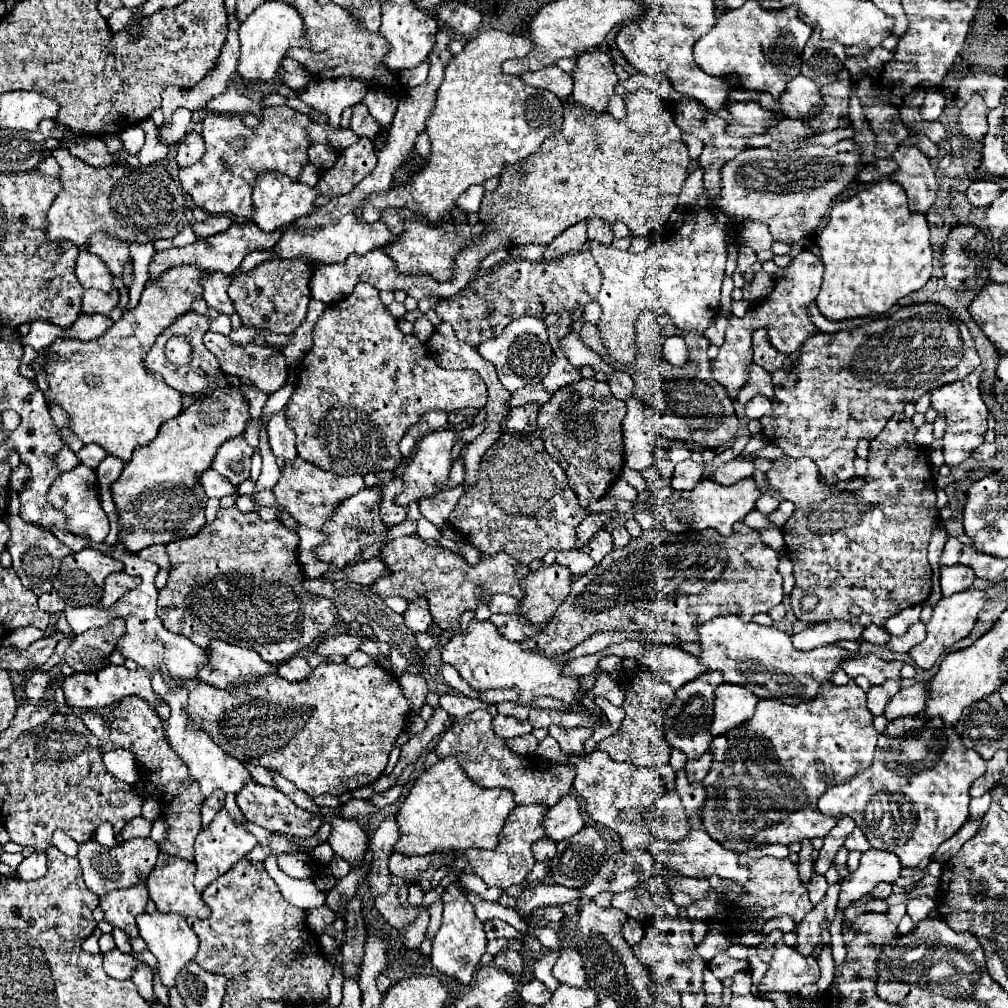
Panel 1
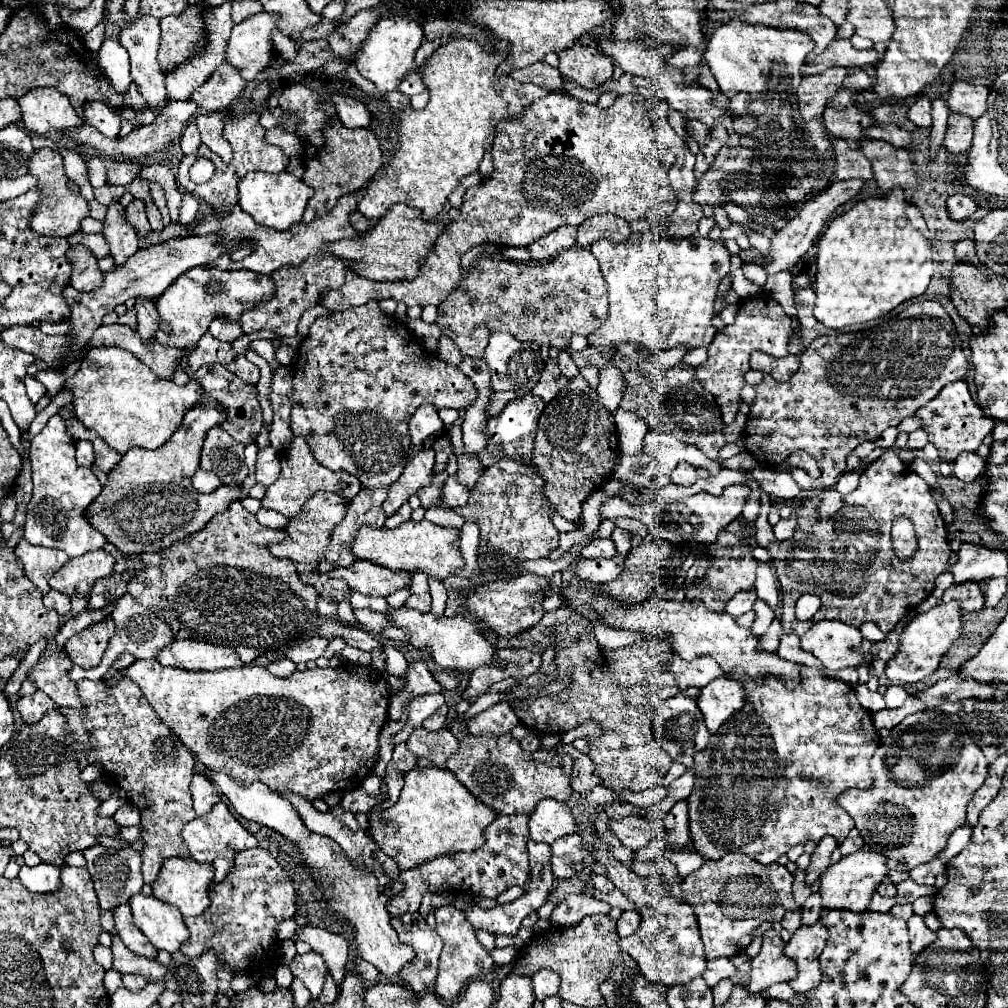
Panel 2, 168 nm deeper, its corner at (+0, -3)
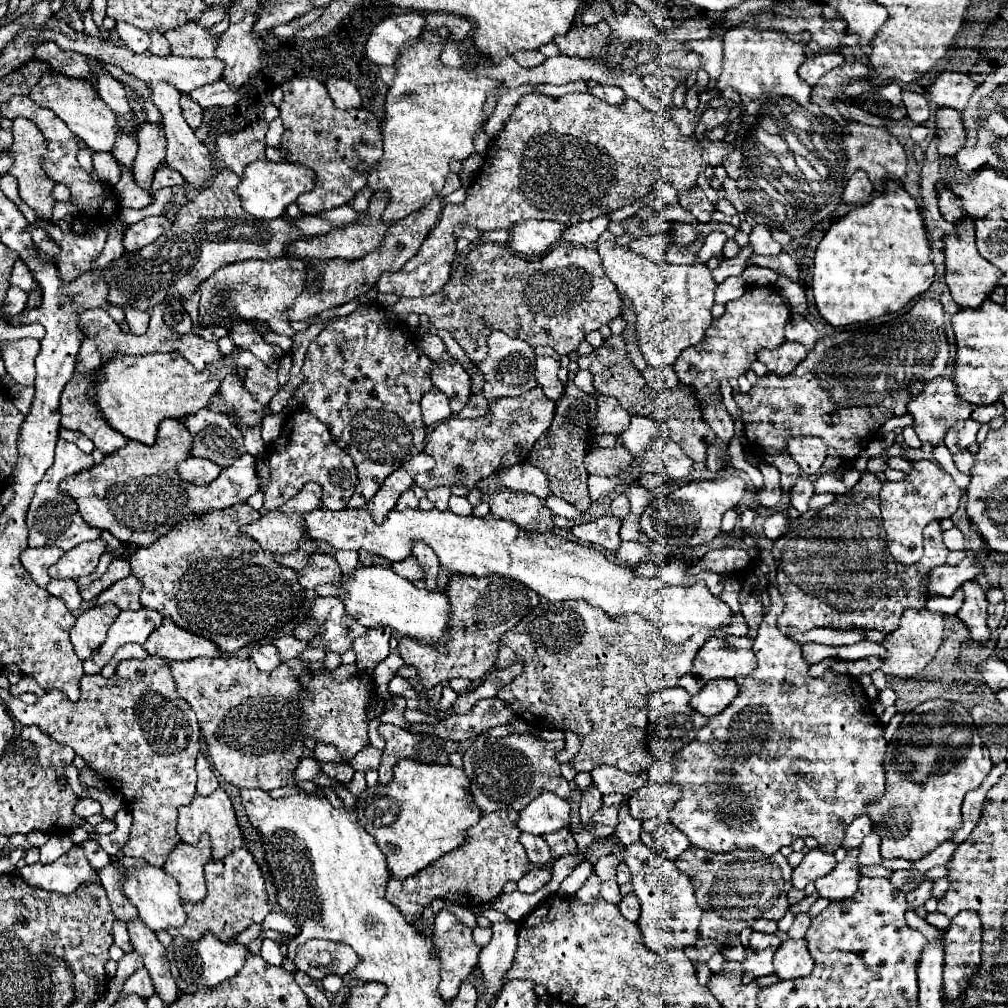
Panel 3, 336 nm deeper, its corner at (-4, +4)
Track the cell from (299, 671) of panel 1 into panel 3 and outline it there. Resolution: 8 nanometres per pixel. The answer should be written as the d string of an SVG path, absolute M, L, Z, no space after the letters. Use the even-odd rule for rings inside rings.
M263 645L263 647L253 649L253 651L251 651L251 657L253 657L255 665L257 665L261 671L273 671L273 669L277 669L279 665L283 665L283 659L279 659L277 647L273 647L273 645Z

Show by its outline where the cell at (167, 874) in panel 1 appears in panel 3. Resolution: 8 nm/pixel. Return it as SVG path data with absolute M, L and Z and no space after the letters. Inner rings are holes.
M201 837L201 841L197 845L179 843L169 853L169 859L165 861L163 869L167 875L171 875L179 883L179 887L181 887L179 895L183 901L197 903L207 895L203 867L209 861L211 861L209 837Z

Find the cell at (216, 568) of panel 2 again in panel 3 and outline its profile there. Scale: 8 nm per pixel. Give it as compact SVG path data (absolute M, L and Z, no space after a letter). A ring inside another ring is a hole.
M237 503L229 509L209 511L201 517L189 515L151 547L141 547L131 555L131 573L141 581L141 605L157 609L163 617L177 617L177 625L213 641L223 653L235 653L247 645L273 643L281 635L295 631L295 621L303 623L311 601L299 583L299 571L277 563L275 553L259 547L257 541L239 533L241 525L259 519L259 511L247 503Z

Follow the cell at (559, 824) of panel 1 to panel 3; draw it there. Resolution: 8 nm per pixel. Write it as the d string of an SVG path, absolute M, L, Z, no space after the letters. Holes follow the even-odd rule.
M553 793L537 795L523 811L517 827L525 833L547 835L571 825L569 803Z

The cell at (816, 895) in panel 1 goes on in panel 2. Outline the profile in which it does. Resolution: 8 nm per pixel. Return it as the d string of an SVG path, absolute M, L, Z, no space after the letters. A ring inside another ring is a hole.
M813 894L811 898L807 898L807 902L805 902L805 912L801 914L803 916L803 926L813 926L819 918L821 918L821 910L823 910L823 906L821 906L821 896L819 894Z

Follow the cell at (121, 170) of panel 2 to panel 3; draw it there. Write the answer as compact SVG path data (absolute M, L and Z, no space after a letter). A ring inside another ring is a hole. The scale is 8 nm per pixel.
M161 163L155 172L152 185L151 185L151 196L156 193L161 187L177 187L177 185L183 185L183 177L171 169L167 163Z

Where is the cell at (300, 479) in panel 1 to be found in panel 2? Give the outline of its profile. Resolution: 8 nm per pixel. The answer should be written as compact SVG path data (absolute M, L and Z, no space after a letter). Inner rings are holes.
M295 436L291 440L291 444L287 448L283 448L283 452L281 452L281 474L267 488L267 494L261 500L261 508L275 510L275 512L279 512L279 514L283 514L287 518L293 518L293 514L299 514L301 512L301 506L305 504L305 498L313 496L319 490L339 494L345 500L353 500L359 494L359 490L361 490L361 482L353 474L349 474L349 472L343 472L343 470L341 472L333 472L333 470L325 468L323 464L319 464L313 458L311 448L305 442L305 438Z

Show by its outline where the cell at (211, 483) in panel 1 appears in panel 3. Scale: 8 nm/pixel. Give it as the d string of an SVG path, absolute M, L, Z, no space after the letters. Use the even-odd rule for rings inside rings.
M189 457L177 467L179 475L193 483L193 485L209 485L219 477L221 467L209 459L199 459L199 457Z

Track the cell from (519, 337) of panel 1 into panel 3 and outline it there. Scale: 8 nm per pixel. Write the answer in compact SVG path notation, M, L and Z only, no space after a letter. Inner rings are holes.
M493 331L489 335L489 353L487 357L479 363L479 371L485 375L485 387L483 387L483 397L489 401L501 399L501 397L521 397L525 391L531 391L537 387L535 381L535 351L529 347L523 339L511 339L503 331Z

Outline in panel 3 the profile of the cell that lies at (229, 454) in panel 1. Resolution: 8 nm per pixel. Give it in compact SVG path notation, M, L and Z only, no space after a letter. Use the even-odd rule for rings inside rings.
M205 407L193 415L187 415L183 421L193 435L193 457L211 459L219 467L229 467L235 459L247 453L239 429L225 413Z

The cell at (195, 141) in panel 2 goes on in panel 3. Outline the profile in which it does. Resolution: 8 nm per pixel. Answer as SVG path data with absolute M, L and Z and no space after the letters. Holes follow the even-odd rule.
M185 93L181 95L181 109L183 109L183 113L185 113L185 121L187 121L189 127L195 131L195 129L201 125L201 121L203 121L203 109L201 109L195 101L191 101Z

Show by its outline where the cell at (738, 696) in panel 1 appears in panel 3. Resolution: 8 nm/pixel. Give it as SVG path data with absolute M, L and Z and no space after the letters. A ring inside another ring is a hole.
M713 679L701 689L699 695L691 697L691 707L705 717L713 717L719 715L735 697L737 697L735 679Z

